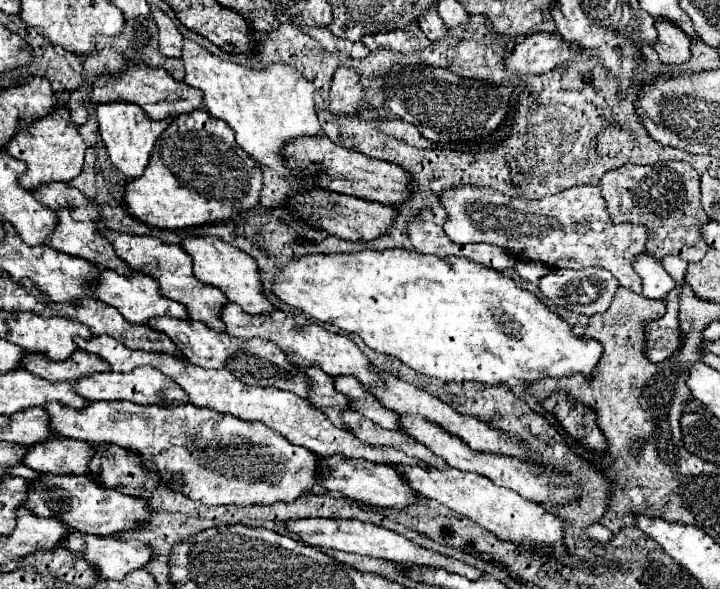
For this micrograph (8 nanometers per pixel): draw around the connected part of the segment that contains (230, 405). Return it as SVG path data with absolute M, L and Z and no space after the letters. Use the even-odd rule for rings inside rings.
M109 335L91 337L89 341L77 339L77 345L83 351L101 355L103 359L109 359L109 363L113 363L113 371L129 373L129 371L133 371L139 365L153 365L155 369L159 369L161 373L171 377L177 385L181 385L189 393L193 405L209 407L209 409L215 409L215 411L221 411L221 413L231 413L231 415L235 415L239 419L247 419L247 421L263 421L267 427L271 427L279 435L283 435L289 443L307 447L307 449L311 449L313 453L317 453L321 457L323 455L325 457L343 455L347 459L365 459L365 461L371 461L371 463L381 463L381 465L391 465L391 467L399 467L399 465L419 465L419 467L423 467L421 461L413 461L413 457L407 457L405 453L401 453L401 451L397 451L393 447L367 445L367 443L359 441L351 431L333 427L329 417L319 407L313 407L305 399L297 399L297 395L289 395L289 391L277 391L273 387L245 385L243 381L239 381L229 371L193 367L185 359L177 359L173 355L163 355L163 353L157 355L157 353L149 353L149 351L133 351L133 349L127 349L125 345L117 343L117 339L111 339Z

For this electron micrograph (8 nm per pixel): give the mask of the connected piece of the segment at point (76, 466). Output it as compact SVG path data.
M71 437L49 439L41 447L29 447L29 459L25 465L51 475L91 475L91 459L97 449L85 441Z

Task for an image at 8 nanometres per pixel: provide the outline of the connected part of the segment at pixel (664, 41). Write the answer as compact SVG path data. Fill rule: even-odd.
M659 19L657 21L657 47L659 59L663 65L685 65L691 59L691 41L683 31L677 31L673 23Z

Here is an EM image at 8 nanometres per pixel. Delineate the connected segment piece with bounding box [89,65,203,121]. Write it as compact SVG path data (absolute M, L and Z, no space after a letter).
M129 67L115 79L99 77L93 85L93 93L89 97L91 103L113 103L113 101L127 101L139 105L151 119L167 119L181 113L191 113L203 105L203 95L199 89L185 85L183 81L175 81L165 69L157 67Z

